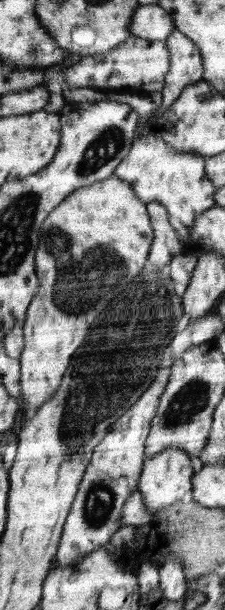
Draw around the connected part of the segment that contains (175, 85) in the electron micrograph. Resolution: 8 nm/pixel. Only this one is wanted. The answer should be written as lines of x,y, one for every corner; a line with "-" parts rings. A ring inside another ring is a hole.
174,28
165,43
170,53
170,71
161,90
161,105
149,114
150,117
159,116
161,112
170,108
185,86
203,80
201,52
190,38

